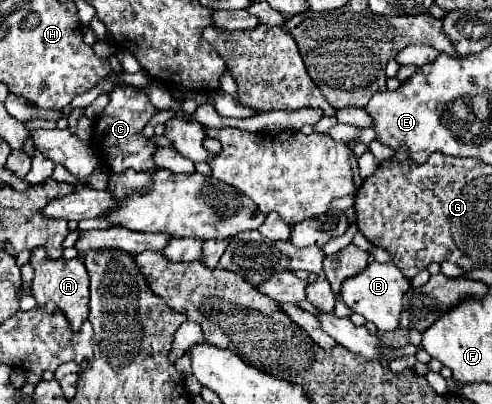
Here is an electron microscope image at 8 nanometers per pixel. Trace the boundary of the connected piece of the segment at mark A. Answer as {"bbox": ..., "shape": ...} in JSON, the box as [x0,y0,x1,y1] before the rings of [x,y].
{"bbox":[31,249,89,333],"shape":[[[35,249],[31,253],[31,265],[35,269],[35,277],[33,277],[33,295],[37,299],[39,305],[45,303],[55,303],[61,313],[67,317],[71,331],[77,333],[83,325],[83,321],[89,317],[89,275],[87,269],[83,265],[83,261],[79,257],[71,259],[71,261],[49,261],[45,255],[45,249]]]}

